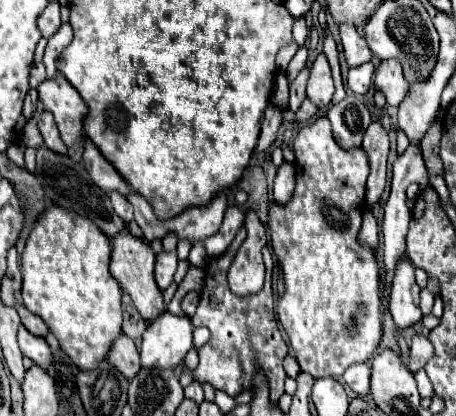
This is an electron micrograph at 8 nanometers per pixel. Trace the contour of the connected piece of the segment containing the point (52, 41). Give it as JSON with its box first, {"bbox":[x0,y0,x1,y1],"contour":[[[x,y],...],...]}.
{"bbox":[43,23,73,79],"contour":[[[63,23],[51,37],[49,37],[49,43],[47,43],[47,49],[45,49],[45,57],[43,57],[43,63],[47,67],[47,77],[51,79],[51,75],[55,75],[55,59],[59,57],[59,53],[65,49],[65,45],[73,39],[73,31],[71,31],[71,25],[69,23]]]}

